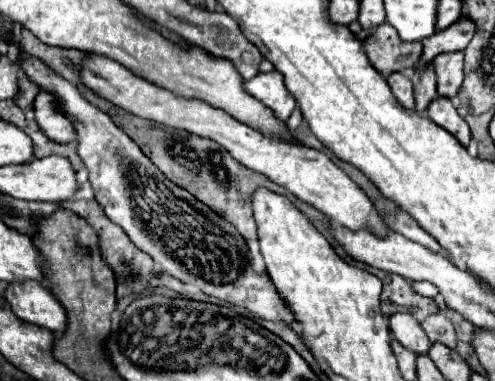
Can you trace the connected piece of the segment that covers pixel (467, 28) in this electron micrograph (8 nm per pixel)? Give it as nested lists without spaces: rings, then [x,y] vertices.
[[[462,18],[460,22],[454,22],[452,26],[448,26],[446,30],[440,30],[440,32],[428,36],[428,40],[422,40],[424,52],[422,52],[420,62],[414,66],[414,70],[428,66],[438,54],[462,52],[468,46],[468,42],[472,40],[474,30],[476,30],[474,22]]]

